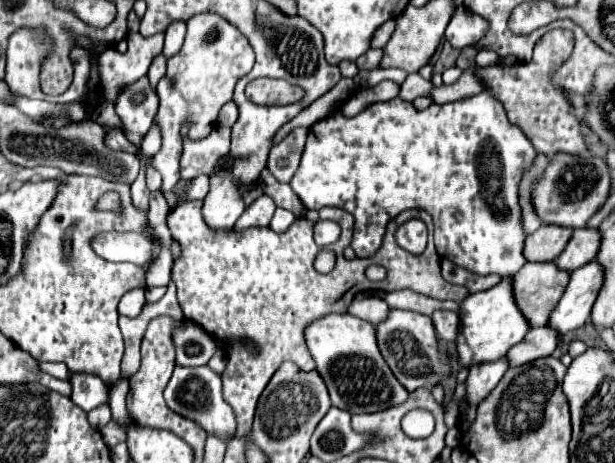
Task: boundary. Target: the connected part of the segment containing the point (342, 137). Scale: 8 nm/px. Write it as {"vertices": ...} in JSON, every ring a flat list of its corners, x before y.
{"vertices":[[482,91,474,97,468,99,460,99,454,103,432,103,428,109,418,111,410,101,404,101,400,97,394,97,390,101,380,101,380,103,372,103,368,105,364,111,360,111,354,117,346,117,338,111,334,111,330,117,314,123,310,127,308,139,306,139,306,147,304,147,304,155,302,155,302,163,292,179,292,189,294,193,300,197,300,201,306,205,306,209,322,209,320,205,332,205,336,209,348,211,350,215,354,215,356,225,354,225,354,239,352,239,352,249,356,251,356,257,372,257,384,237,386,225,388,221,392,221,398,213,402,213,404,209,424,209,432,215,434,219,434,243,436,243,436,251,440,257,446,257,450,261,454,261,456,265,478,273,478,275,490,275,496,273,500,277,506,275,514,275,522,269,522,265,526,263,524,259,524,241,526,241,526,233,522,227,522,209,520,209,520,199,518,199,518,187,522,181,522,175,526,169,532,167,534,159,536,159,536,149,530,143,530,139,524,135,524,131,520,131,518,125,514,125,504,111,504,105,494,99,494,95,488,95,488,91]]}

